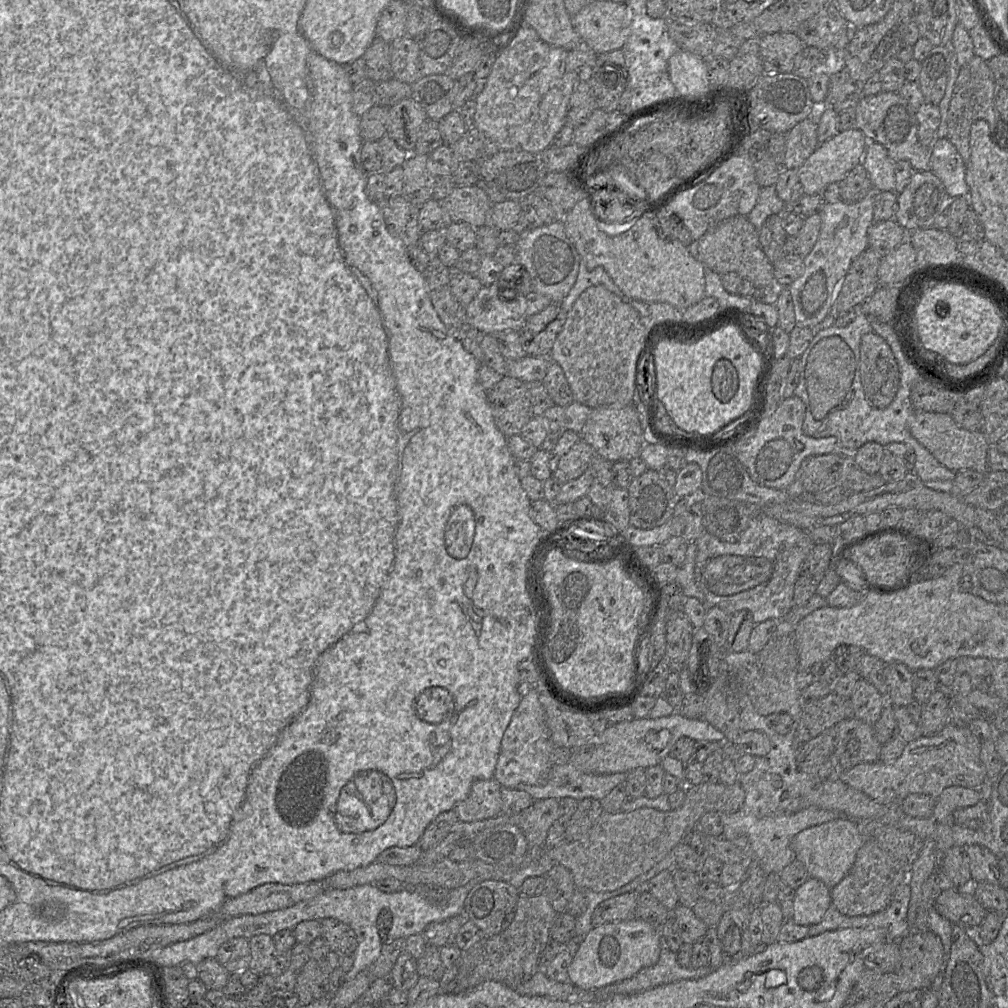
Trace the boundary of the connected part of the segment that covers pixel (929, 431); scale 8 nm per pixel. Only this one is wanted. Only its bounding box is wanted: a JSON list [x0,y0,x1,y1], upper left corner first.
[909,411,991,473]

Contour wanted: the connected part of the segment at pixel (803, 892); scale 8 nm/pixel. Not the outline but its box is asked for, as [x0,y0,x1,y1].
[791,877,831,927]

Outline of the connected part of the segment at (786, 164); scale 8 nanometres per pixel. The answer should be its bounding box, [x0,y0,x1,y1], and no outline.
[781,115,819,169]

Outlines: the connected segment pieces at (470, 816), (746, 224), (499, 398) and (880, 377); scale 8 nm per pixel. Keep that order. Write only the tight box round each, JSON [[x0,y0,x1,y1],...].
[[453,778,502,822],[698,216,774,288],[486,374,534,436],[860,331,900,407]]

